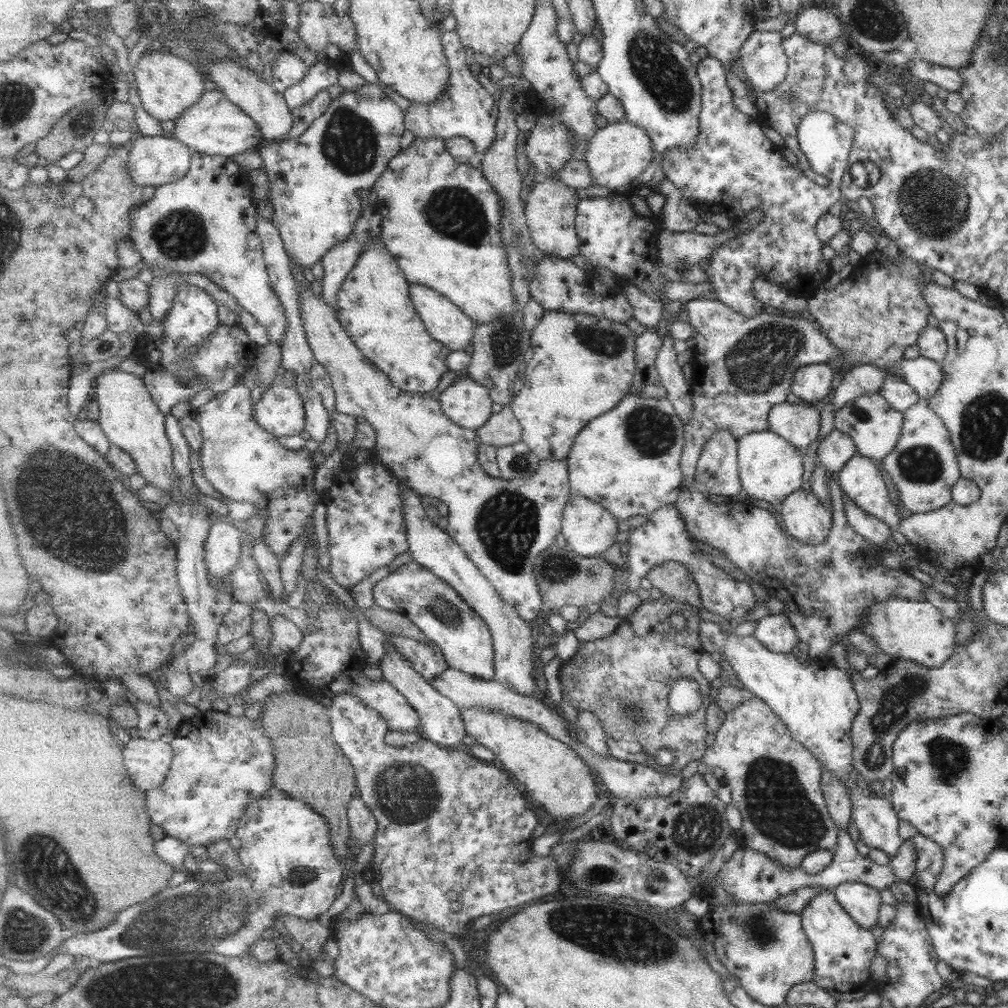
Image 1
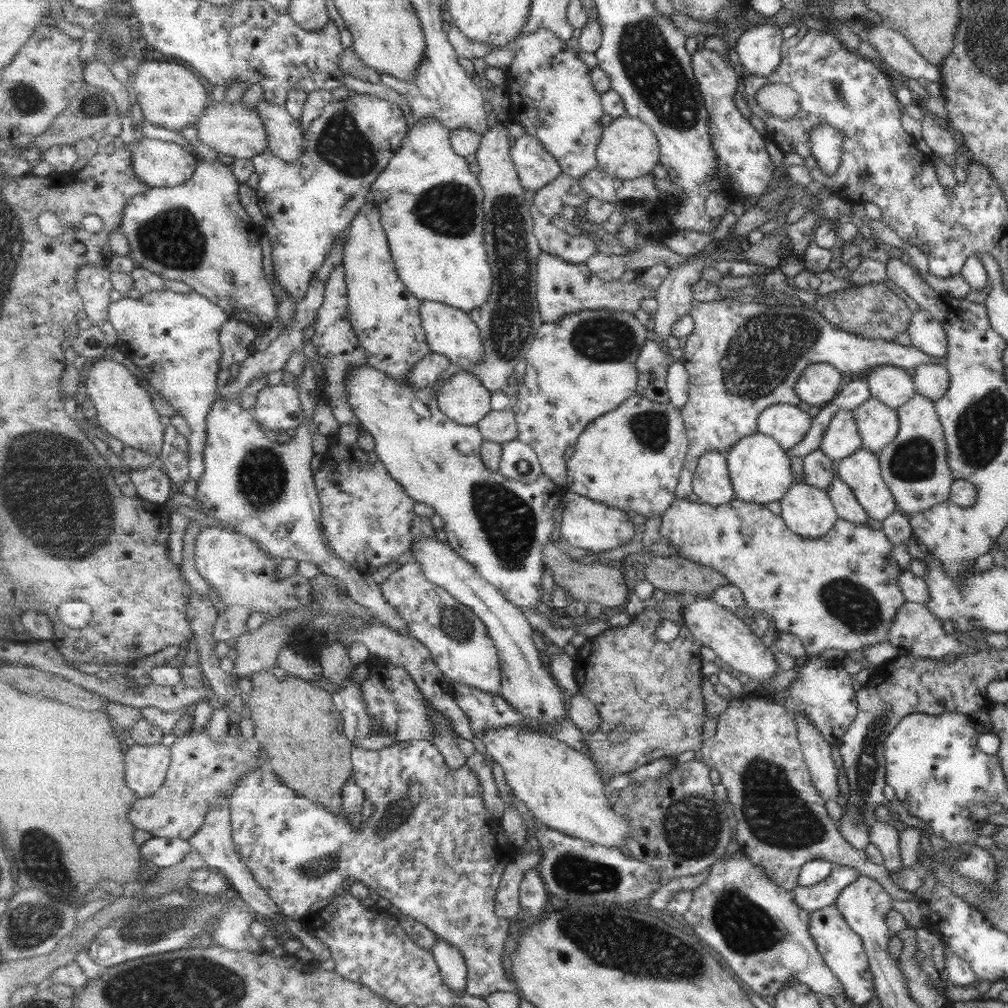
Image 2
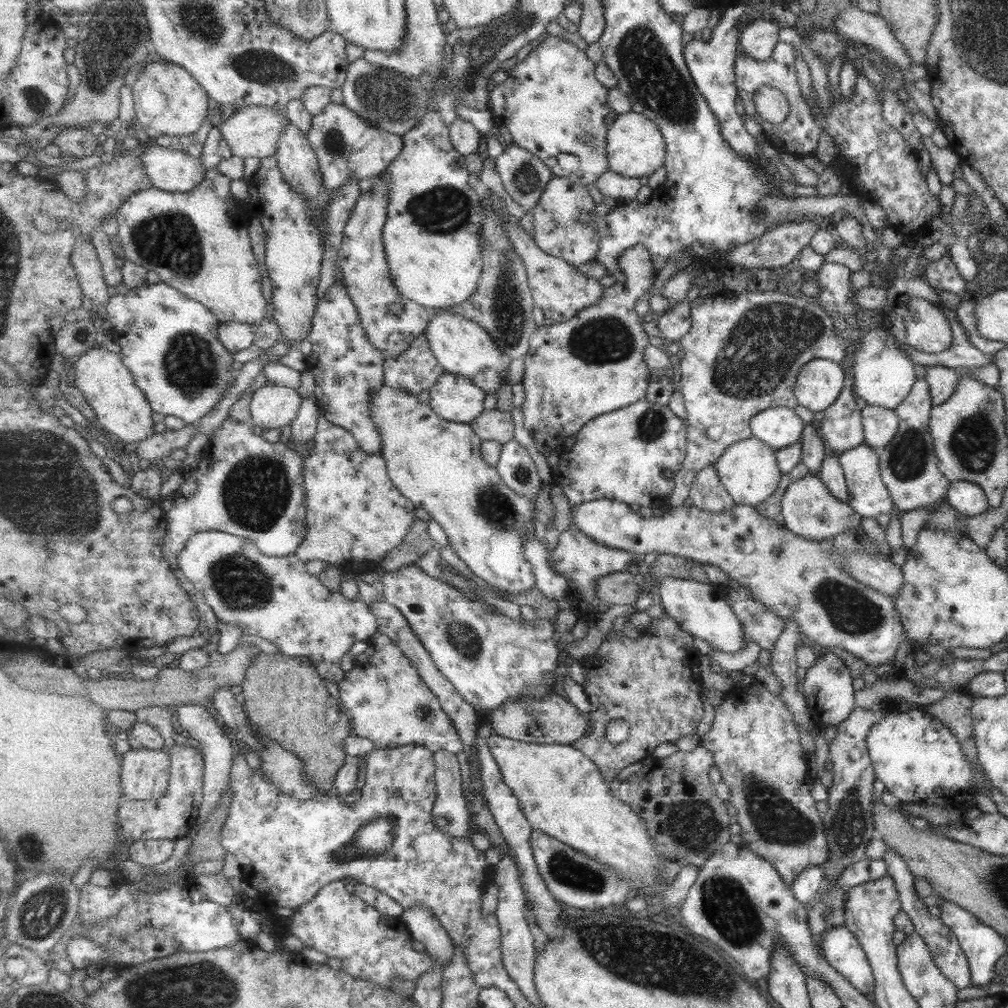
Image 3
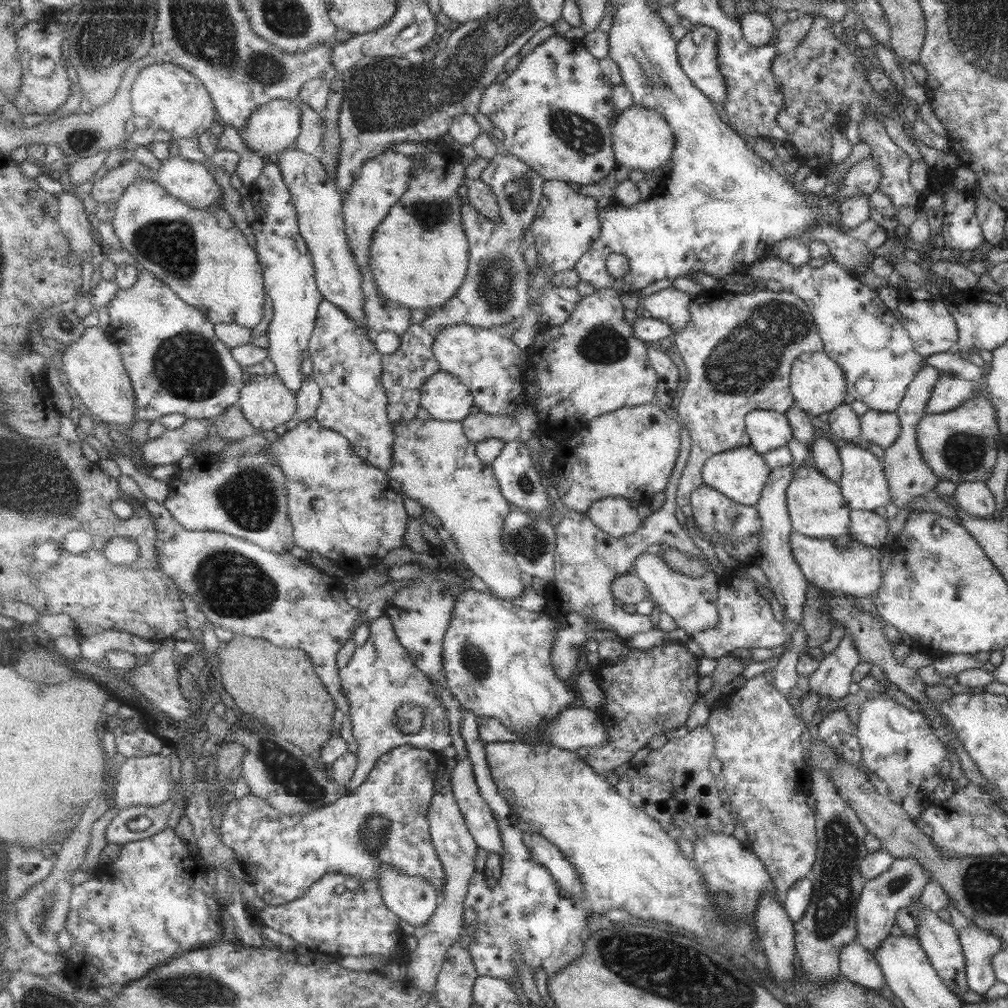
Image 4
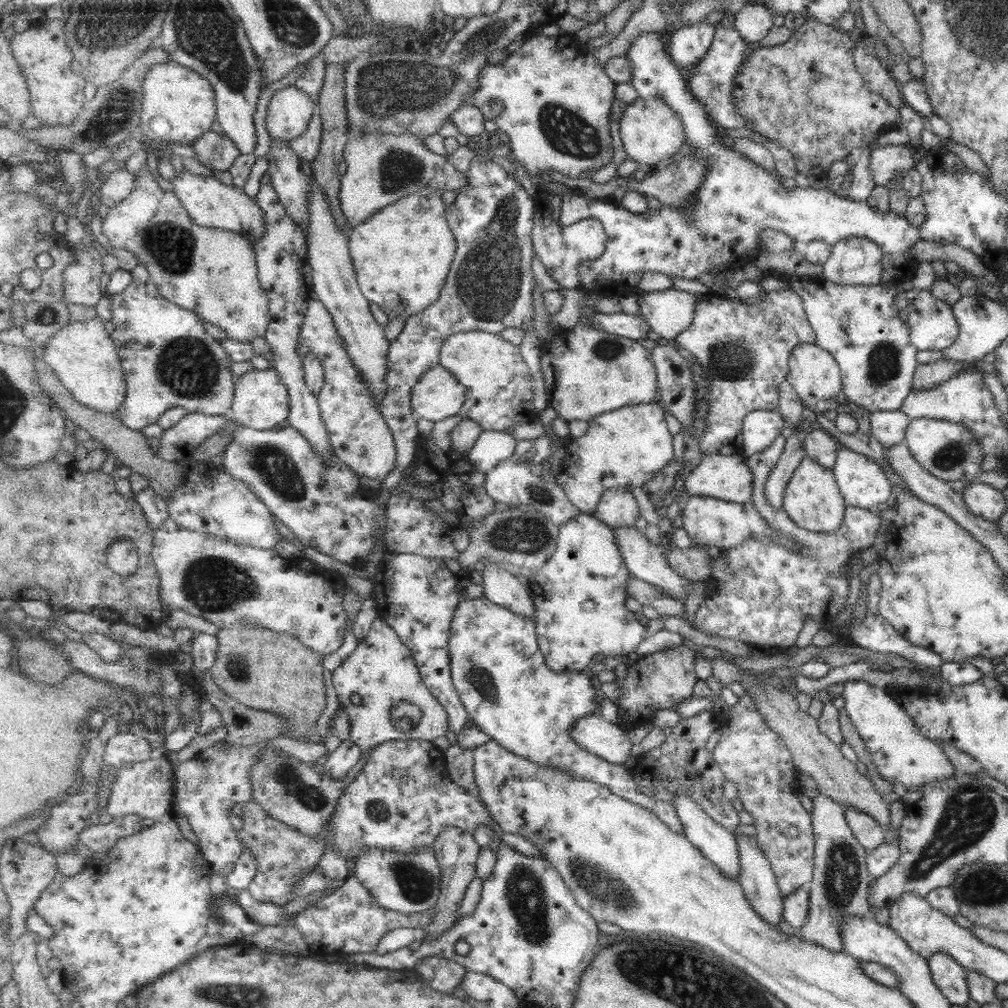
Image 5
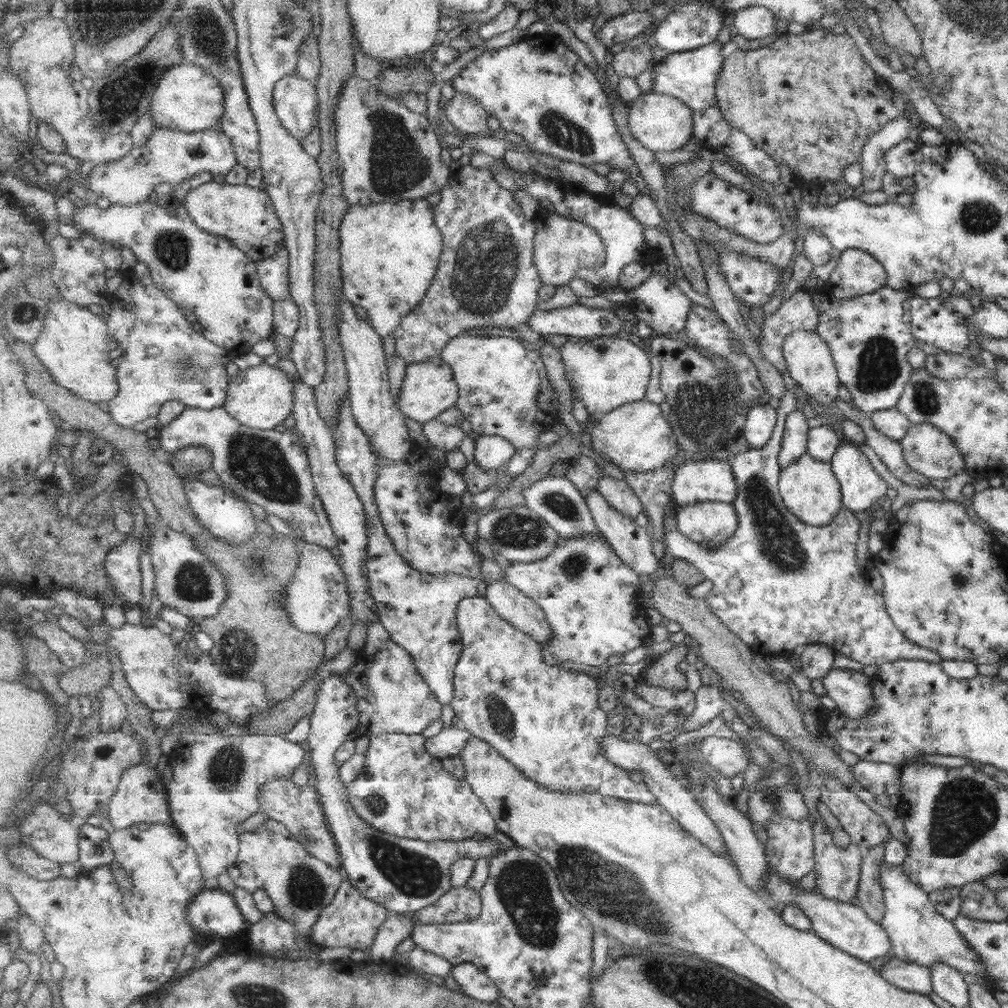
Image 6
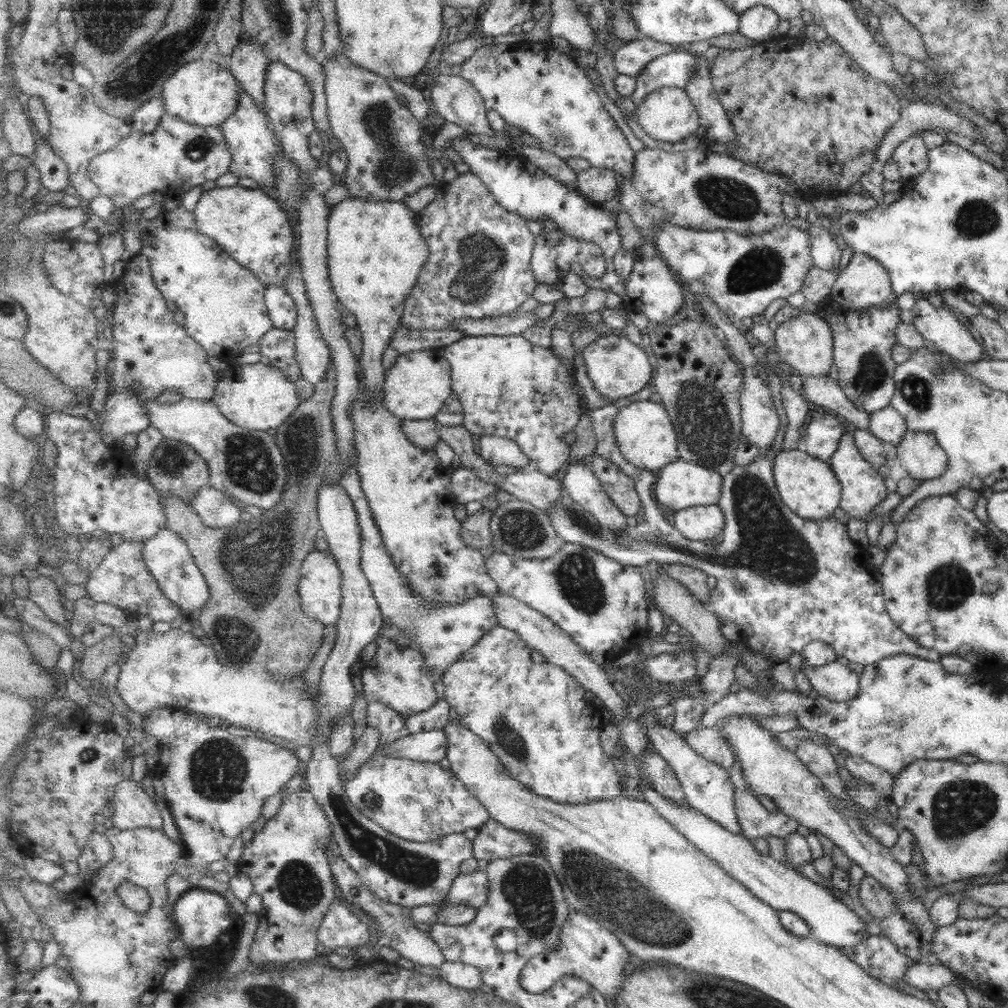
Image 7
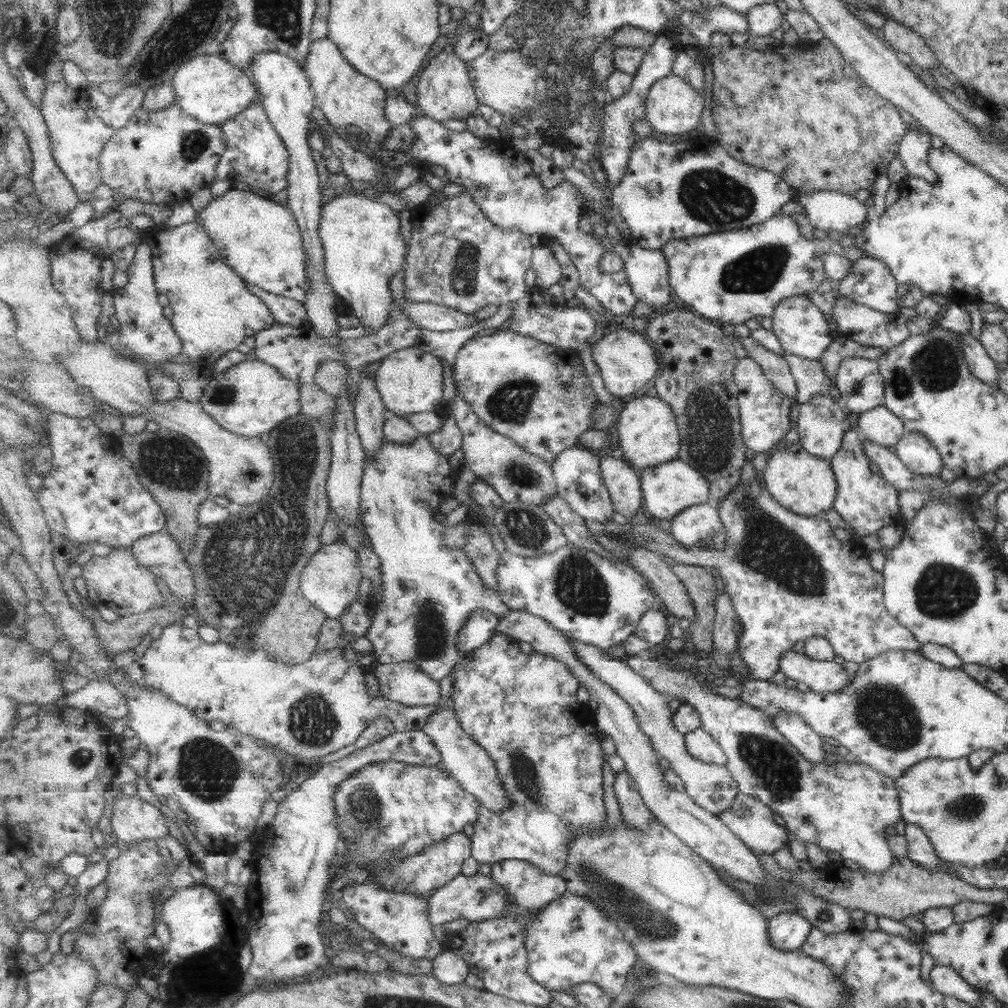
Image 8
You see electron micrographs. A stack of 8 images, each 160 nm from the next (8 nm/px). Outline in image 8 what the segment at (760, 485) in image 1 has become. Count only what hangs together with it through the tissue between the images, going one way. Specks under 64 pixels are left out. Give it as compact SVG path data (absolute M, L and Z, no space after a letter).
M680 458L656 467L640 469L640 479L644 493L643 507L654 521L658 519L671 521L686 508L705 504L709 500L709 482L705 476Z

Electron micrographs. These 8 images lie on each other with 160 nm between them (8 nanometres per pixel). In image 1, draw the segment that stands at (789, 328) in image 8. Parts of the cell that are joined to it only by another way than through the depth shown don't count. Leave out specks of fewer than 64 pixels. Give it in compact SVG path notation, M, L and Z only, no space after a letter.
M807 364L795 372L792 382L793 396L801 402L820 401L831 390L833 372L825 364Z

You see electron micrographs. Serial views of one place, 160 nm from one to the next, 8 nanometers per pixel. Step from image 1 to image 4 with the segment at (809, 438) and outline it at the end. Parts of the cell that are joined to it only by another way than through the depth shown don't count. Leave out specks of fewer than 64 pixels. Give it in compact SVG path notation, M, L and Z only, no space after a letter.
M773 410L751 411L746 416L746 431L752 447L763 455L777 447L785 447L792 438L787 417Z

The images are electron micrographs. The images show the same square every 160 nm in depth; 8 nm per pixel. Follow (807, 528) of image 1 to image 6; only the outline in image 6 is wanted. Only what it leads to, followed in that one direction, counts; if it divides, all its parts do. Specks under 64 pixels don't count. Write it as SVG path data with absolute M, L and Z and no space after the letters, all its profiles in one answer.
M807 453L796 461L789 463L778 472L778 493L790 513L793 513L805 524L820 527L835 518L843 508L841 502L840 483L832 472L831 465Z

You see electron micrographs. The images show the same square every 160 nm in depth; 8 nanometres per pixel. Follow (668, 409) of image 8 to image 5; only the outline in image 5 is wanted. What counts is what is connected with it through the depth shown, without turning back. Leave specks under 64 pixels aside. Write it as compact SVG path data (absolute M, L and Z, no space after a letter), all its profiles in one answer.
M656 403L637 404L623 407L616 411L604 412L589 422L588 431L581 437L575 437L565 443L565 454L559 463L560 472L555 477L567 493L570 501L578 506L583 513L595 514L600 506L604 492L607 489L623 487L628 491L650 481L658 472L661 472L673 458L673 434L667 428L664 408Z

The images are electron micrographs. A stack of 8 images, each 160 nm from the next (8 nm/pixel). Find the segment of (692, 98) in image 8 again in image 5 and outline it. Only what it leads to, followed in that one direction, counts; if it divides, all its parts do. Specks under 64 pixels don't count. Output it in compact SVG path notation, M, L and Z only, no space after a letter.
M639 97L627 106L619 122L620 137L628 158L639 164L653 166L672 158L686 145L685 126L677 113L661 99L644 99Z

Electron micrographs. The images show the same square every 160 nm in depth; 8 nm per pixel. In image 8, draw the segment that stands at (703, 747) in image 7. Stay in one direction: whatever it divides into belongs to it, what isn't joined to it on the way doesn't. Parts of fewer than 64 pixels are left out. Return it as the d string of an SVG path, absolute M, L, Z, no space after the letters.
M703 727L685 735L685 739L687 750L697 760L723 766L726 766L728 763L728 756L724 749L713 739L713 735L709 735L709 732L705 731Z

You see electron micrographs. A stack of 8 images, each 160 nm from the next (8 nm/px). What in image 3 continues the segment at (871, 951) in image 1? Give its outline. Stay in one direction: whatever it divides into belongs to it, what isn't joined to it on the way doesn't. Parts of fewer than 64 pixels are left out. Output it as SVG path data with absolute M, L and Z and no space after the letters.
M845 926L830 928L821 938L821 948L822 957L855 990L870 998L874 989L874 978L854 933L849 932Z

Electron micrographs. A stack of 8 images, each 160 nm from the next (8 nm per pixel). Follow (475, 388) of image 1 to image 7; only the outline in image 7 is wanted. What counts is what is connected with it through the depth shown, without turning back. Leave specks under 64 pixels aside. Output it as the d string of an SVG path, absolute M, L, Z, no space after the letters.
M418 350L399 354L394 365L386 371L384 384L385 405L398 417L405 420L435 419L443 404L452 396L452 364L438 350Z

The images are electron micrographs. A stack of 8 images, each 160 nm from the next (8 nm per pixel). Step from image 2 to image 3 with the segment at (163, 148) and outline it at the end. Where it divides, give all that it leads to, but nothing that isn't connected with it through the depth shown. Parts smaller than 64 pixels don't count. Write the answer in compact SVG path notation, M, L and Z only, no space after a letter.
M157 144L143 149L143 168L151 177L153 187L171 193L189 193L199 189L208 175L201 158Z

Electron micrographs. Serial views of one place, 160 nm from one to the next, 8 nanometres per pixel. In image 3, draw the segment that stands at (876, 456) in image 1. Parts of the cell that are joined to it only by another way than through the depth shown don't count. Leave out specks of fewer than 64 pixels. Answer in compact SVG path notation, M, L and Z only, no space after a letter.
M866 405L860 410L863 444L874 451L882 449L897 432L897 415L888 408Z

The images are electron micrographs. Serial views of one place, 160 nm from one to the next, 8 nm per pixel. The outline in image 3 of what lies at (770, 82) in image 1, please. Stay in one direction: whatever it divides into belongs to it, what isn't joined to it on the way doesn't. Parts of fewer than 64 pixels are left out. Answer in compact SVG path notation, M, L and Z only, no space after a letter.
M757 19L740 33L740 48L754 59L764 61L772 57L777 46L777 22Z

